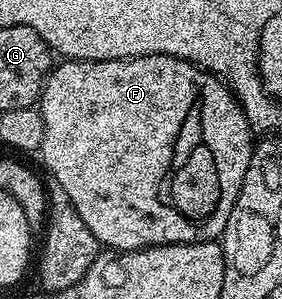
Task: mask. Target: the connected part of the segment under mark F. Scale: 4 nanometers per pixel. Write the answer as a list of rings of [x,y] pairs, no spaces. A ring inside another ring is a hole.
[[[170,55],[127,57],[125,61],[64,59],[49,72],[48,78],[44,81],[38,108],[44,124],[38,157],[44,160],[45,167],[52,172],[51,180],[62,183],[62,191],[66,191],[66,195],[70,195],[70,203],[74,203],[74,211],[82,215],[82,223],[90,227],[90,231],[101,246],[112,251],[127,251],[151,249],[154,245],[192,245],[195,241],[217,240],[223,234],[226,223],[230,219],[230,211],[240,194],[246,167],[250,167],[254,148],[254,130],[249,125],[239,101],[236,100],[235,93],[215,73],[207,73],[199,65],[191,65],[189,61]]]

